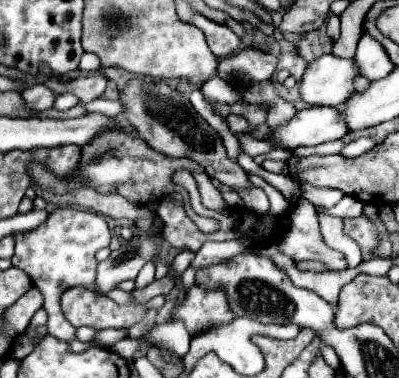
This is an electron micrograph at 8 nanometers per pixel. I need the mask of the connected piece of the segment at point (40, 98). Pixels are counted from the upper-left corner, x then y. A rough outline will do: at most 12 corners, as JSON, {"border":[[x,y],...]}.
{"border":[[46,85],[22,91],[32,109],[44,111],[54,105],[56,93]]}

